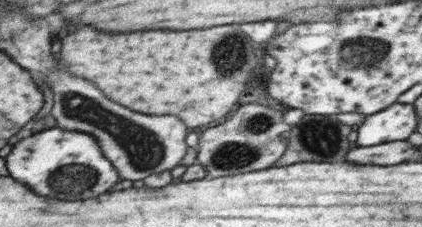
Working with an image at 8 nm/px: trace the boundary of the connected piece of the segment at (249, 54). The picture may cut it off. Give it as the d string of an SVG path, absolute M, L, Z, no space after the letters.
M223 25L223 27L211 27L211 29L197 29L197 31L165 31L165 29L157 29L157 31L133 31L133 33L103 33L97 31L93 27L81 27L75 33L67 35L61 41L61 51L59 51L59 59L63 61L63 69L69 71L75 77L83 77L87 81L91 81L95 87L99 87L109 99L113 99L119 105L129 105L131 111L139 111L139 113L147 113L147 115L177 115L185 125L192 129L201 127L207 123L213 123L217 119L223 121L225 115L233 109L233 105L237 103L237 99L241 97L241 91L245 89L245 83L249 79L249 75L253 73L253 69L257 67L259 58L253 49L254 41L240 30L239 25Z

